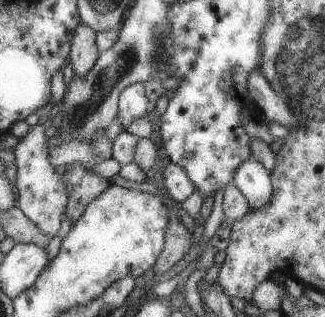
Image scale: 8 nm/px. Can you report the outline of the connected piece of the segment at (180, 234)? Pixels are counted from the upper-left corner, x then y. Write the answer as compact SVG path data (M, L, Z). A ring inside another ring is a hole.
M169 220L166 224L166 230L164 230L164 248L160 250L152 268L154 275L168 271L184 257L191 245L190 238L190 232L179 220Z

